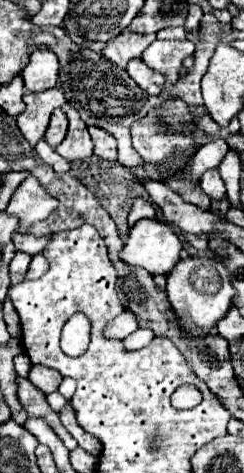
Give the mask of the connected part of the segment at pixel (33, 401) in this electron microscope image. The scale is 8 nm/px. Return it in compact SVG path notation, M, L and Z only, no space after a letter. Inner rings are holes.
M17 379L19 383L19 401L27 407L29 417L41 417L49 423L49 427L59 435L59 439L65 443L67 449L75 449L77 441L69 435L69 431L61 425L59 415L47 405L47 399L43 395L43 391L39 391L29 379Z

